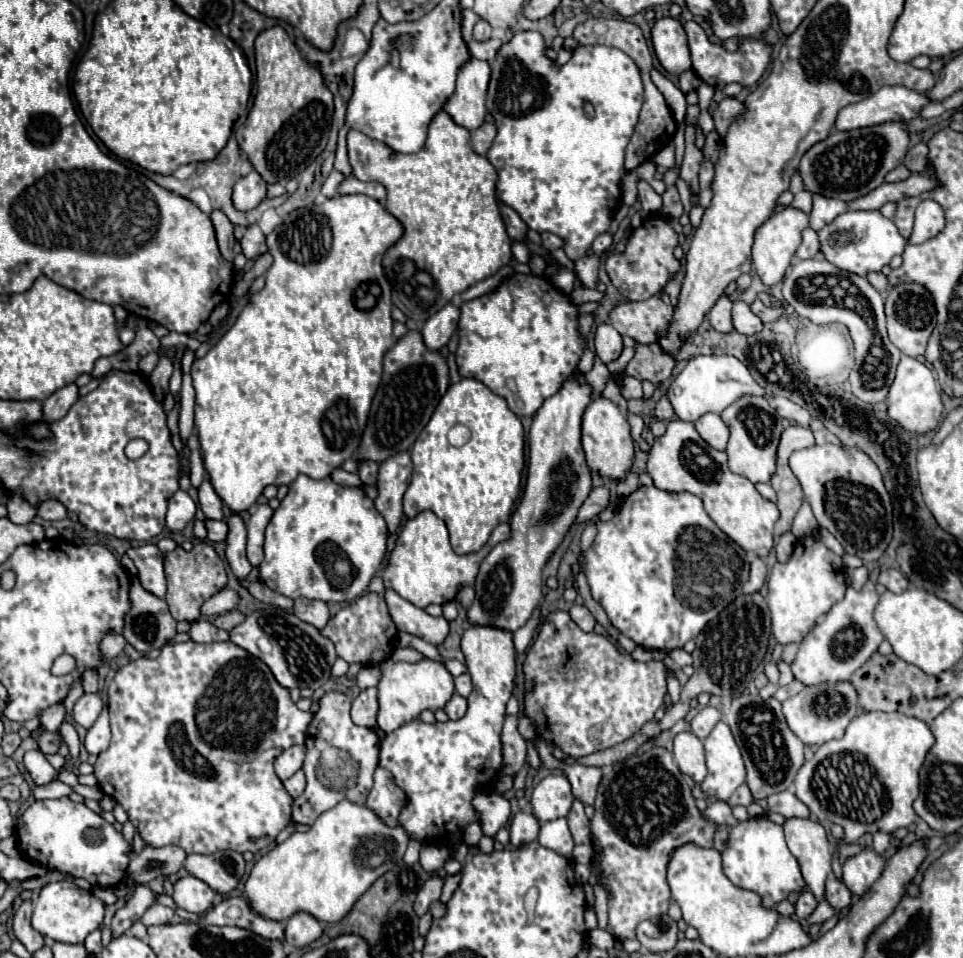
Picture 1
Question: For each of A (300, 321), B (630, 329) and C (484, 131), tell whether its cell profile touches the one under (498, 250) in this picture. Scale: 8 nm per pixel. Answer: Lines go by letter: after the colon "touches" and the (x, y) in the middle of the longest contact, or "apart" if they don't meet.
A: touches (389, 247)
B: apart
C: touches (472, 146)

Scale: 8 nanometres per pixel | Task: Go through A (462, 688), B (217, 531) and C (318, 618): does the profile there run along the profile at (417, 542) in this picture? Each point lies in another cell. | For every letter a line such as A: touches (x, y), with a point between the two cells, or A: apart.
A: apart
B: apart
C: apart

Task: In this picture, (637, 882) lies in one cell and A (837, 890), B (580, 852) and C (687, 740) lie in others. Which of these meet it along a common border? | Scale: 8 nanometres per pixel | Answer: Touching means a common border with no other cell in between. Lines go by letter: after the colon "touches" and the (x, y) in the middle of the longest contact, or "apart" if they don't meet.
A: apart
B: touches (593, 853)
C: touches (677, 763)

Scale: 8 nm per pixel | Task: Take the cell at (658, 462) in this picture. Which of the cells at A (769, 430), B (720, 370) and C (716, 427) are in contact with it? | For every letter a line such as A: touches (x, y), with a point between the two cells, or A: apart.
A: touches (737, 473)
B: touches (684, 419)
C: touches (706, 441)

